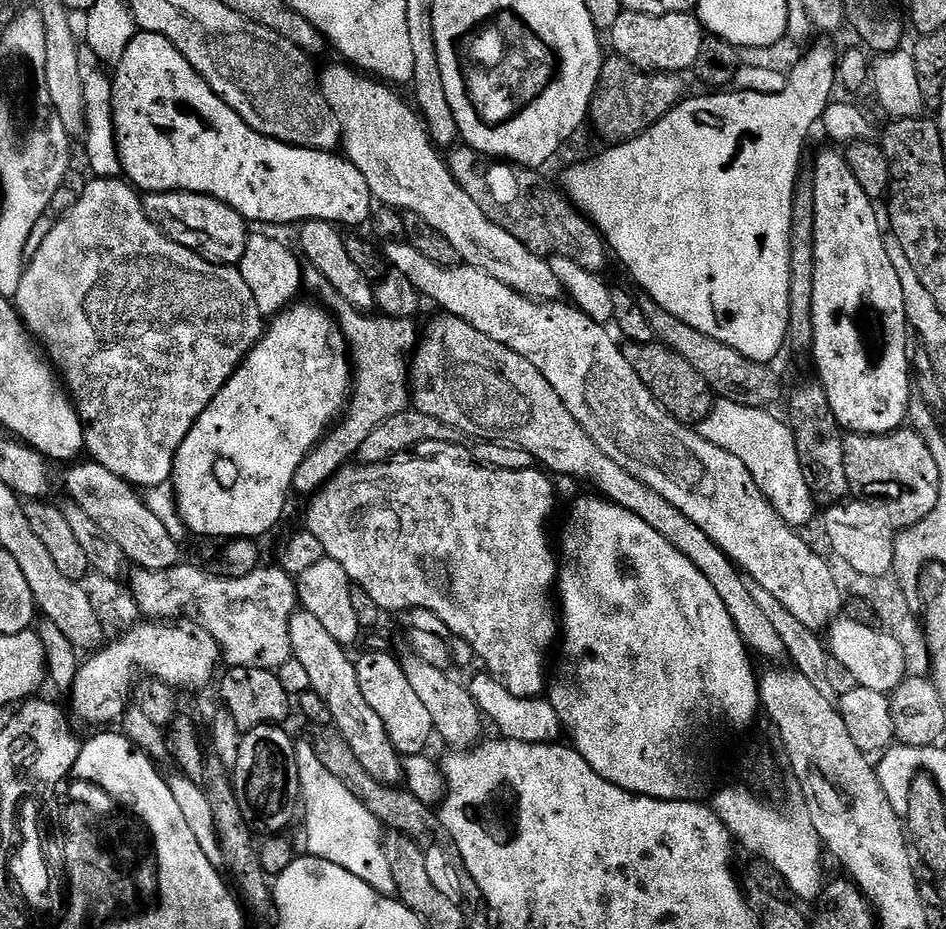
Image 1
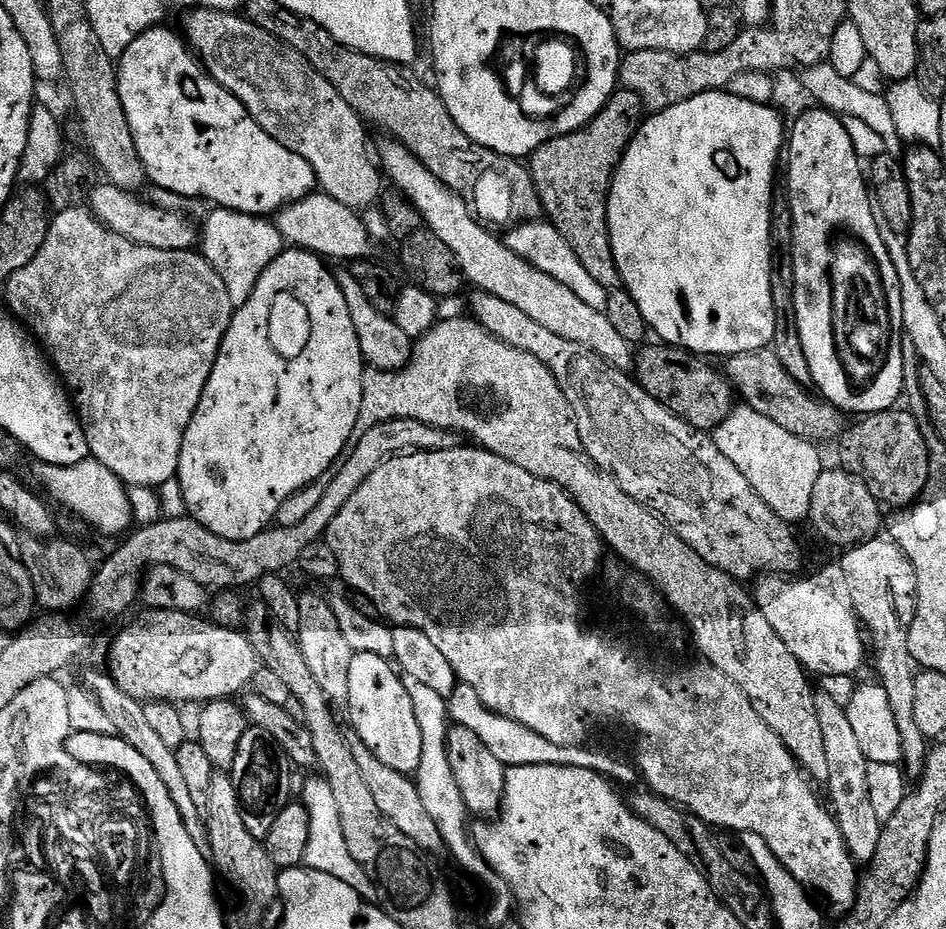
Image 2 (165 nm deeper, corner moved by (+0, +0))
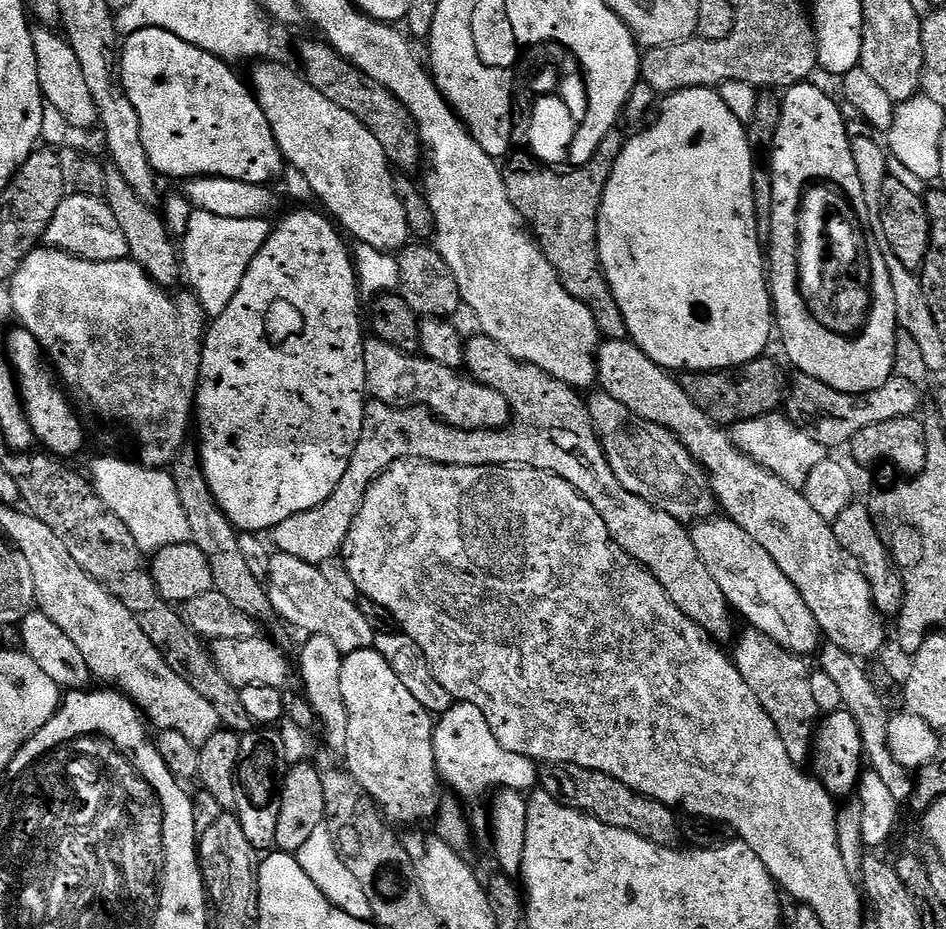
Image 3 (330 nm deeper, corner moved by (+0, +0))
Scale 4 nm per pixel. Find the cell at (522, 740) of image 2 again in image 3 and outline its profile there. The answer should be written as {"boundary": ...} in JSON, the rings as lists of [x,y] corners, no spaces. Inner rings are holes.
{"boundary":[[[463,702],[453,703],[452,708],[446,710],[444,715],[435,721],[432,745],[439,779],[441,781],[452,779],[456,783],[457,790],[465,792],[468,796],[487,797],[493,790],[502,788],[532,790],[537,787],[537,761],[506,750],[506,746],[502,746],[502,742],[494,738],[478,706]]]}

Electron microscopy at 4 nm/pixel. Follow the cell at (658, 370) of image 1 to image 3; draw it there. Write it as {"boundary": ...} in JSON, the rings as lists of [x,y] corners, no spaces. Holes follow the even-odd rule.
{"boundary":[[[761,358],[740,365],[740,376],[734,378],[734,386],[728,378],[727,370],[690,372],[683,377],[682,385],[686,394],[693,399],[694,406],[698,406],[698,410],[702,410],[702,414],[709,416],[718,426],[731,426],[759,416],[771,416],[785,407],[790,376],[778,364],[768,359]]]}

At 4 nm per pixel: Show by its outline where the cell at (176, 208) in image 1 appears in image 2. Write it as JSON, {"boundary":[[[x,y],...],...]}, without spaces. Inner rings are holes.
{"boundary":[[[107,182],[97,183],[90,197],[90,211],[97,220],[101,220],[114,234],[122,234],[130,242],[150,246],[154,250],[186,252],[195,249],[198,244],[198,228],[184,216],[171,212],[168,208],[155,208],[152,204],[140,200],[139,195],[124,192],[118,186]]]}

